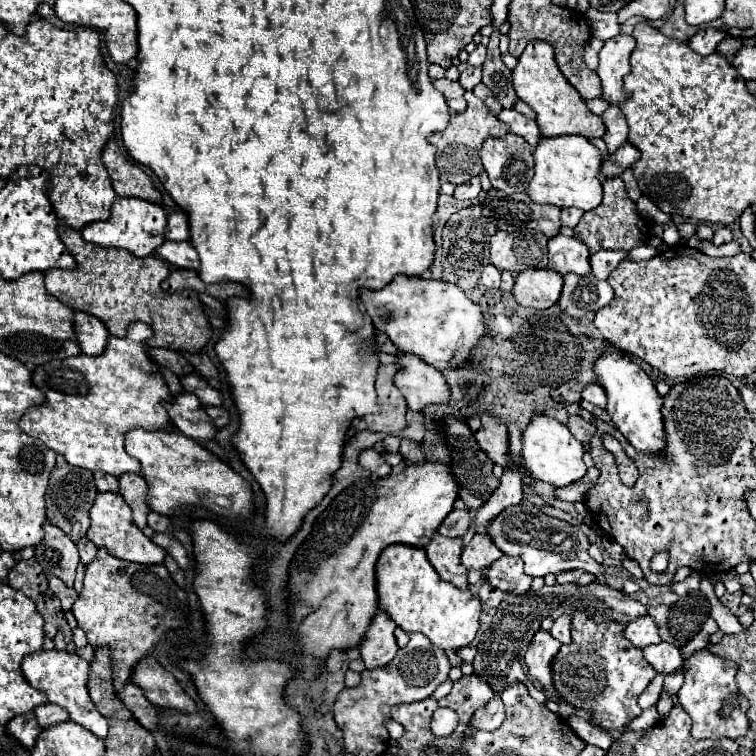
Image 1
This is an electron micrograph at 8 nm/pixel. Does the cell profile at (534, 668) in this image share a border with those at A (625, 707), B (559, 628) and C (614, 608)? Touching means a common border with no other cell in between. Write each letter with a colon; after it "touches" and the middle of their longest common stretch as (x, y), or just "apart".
A: touches (552, 675)
B: touches (554, 638)
C: touches (527, 649)

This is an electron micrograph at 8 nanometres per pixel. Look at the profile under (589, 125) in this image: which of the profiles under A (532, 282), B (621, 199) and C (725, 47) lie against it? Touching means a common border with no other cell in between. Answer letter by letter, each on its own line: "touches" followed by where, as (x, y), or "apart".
A: apart
B: apart
C: apart

